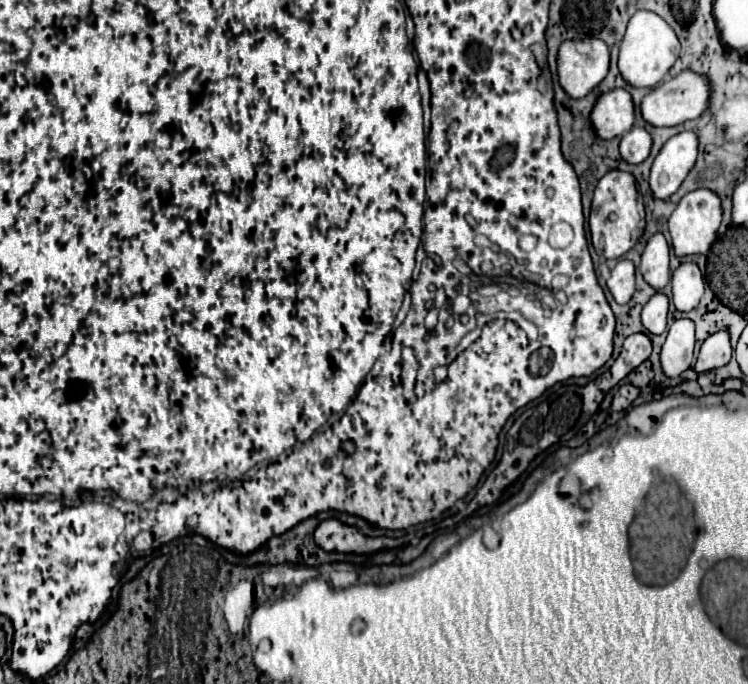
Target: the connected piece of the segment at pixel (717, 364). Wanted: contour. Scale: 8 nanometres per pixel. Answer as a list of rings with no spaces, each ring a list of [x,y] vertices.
[[[728,332],[712,334],[702,344],[698,360],[694,364],[694,370],[698,374],[702,374],[702,372],[708,372],[708,370],[722,368],[722,366],[726,366],[730,362],[730,356],[732,356],[732,348],[730,348],[730,336],[728,336]]]

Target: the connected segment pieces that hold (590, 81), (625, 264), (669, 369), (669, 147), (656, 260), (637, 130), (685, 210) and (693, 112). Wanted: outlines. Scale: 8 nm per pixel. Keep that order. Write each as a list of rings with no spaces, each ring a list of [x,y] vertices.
[[[598,38],[566,40],[558,48],[558,82],[572,98],[584,98],[606,74],[608,46]]]
[[[618,260],[618,264],[614,266],[606,286],[618,304],[630,302],[632,294],[635,293],[635,272],[635,266],[630,260]]]
[[[676,320],[666,336],[666,342],[660,352],[662,370],[668,378],[678,378],[692,366],[694,360],[694,322]]]
[[[680,132],[672,136],[650,168],[650,190],[654,198],[670,198],[684,178],[688,176],[690,168],[694,166],[698,156],[698,136],[694,132]]]
[[[658,232],[656,236],[648,240],[644,254],[642,254],[642,262],[640,262],[640,272],[644,280],[658,292],[670,282],[668,260],[670,260],[668,242],[662,236],[662,232]]]
[[[634,126],[634,128],[630,128],[628,132],[622,134],[620,156],[628,164],[640,164],[640,162],[644,162],[648,158],[648,154],[650,154],[650,148],[652,148],[652,138],[640,126]]]
[[[694,190],[694,192],[686,194],[678,202],[676,210],[672,212],[672,216],[668,220],[674,254],[678,258],[708,254],[712,242],[716,240],[720,220],[722,220],[722,204],[720,204],[720,198],[716,194],[710,194],[710,190]]]
[[[690,70],[680,72],[672,80],[662,82],[658,88],[650,90],[640,104],[642,118],[652,124],[652,126],[678,126],[686,120],[698,118],[706,108],[708,108],[708,98],[710,98],[710,84],[704,76],[694,74]]]

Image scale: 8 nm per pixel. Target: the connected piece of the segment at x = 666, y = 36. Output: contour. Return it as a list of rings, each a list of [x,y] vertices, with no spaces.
[[[638,10],[626,26],[626,34],[620,44],[618,70],[628,84],[636,88],[652,88],[672,68],[678,54],[680,54],[680,42],[674,30],[670,30],[670,26],[658,14],[648,10]]]

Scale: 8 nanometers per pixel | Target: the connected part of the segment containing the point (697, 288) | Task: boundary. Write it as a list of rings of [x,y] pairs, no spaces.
[[[684,262],[672,274],[672,302],[678,312],[690,312],[704,294],[704,278],[694,262]]]

